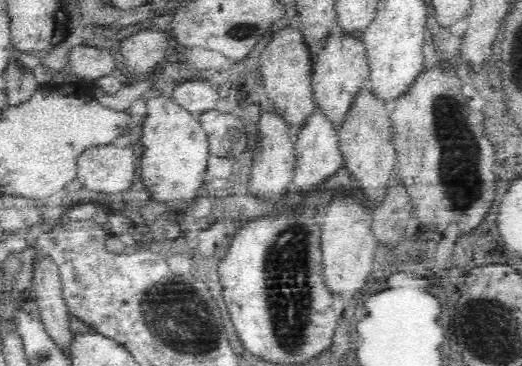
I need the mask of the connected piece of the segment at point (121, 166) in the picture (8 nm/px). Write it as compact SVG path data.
M114 144L90 147L84 150L81 156L78 156L78 162L75 164L75 178L82 183L82 187L91 191L106 194L124 192L132 186L136 163L138 162L137 154L138 148L132 145L125 148L116 147Z

